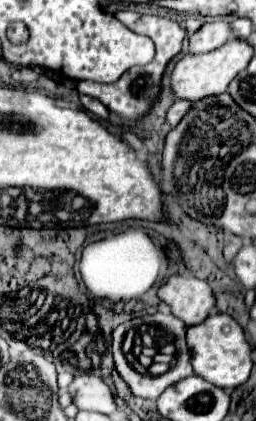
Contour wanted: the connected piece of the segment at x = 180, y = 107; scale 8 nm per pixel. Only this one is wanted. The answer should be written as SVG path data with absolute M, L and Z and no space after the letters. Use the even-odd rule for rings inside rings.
M176 100L176 102L168 108L168 112L166 112L168 124L170 124L170 126L176 126L176 124L182 120L182 116L186 114L186 108L190 108L190 102L188 102L188 100Z

